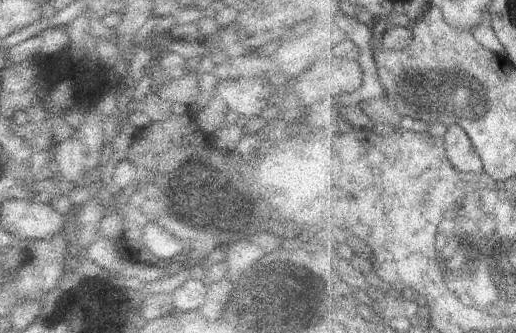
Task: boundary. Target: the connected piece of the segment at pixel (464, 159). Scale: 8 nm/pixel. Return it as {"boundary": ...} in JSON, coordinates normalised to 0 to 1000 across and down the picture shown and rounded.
{"boundary":[[[872,378],[872,390],[864,396],[864,432],[868,432],[868,468],[876,498],[884,498],[888,511],[903,505],[926,505],[926,517],[938,511],[938,492],[932,471],[919,456],[919,438],[911,426],[913,414],[903,402],[899,384],[891,378]]]}

